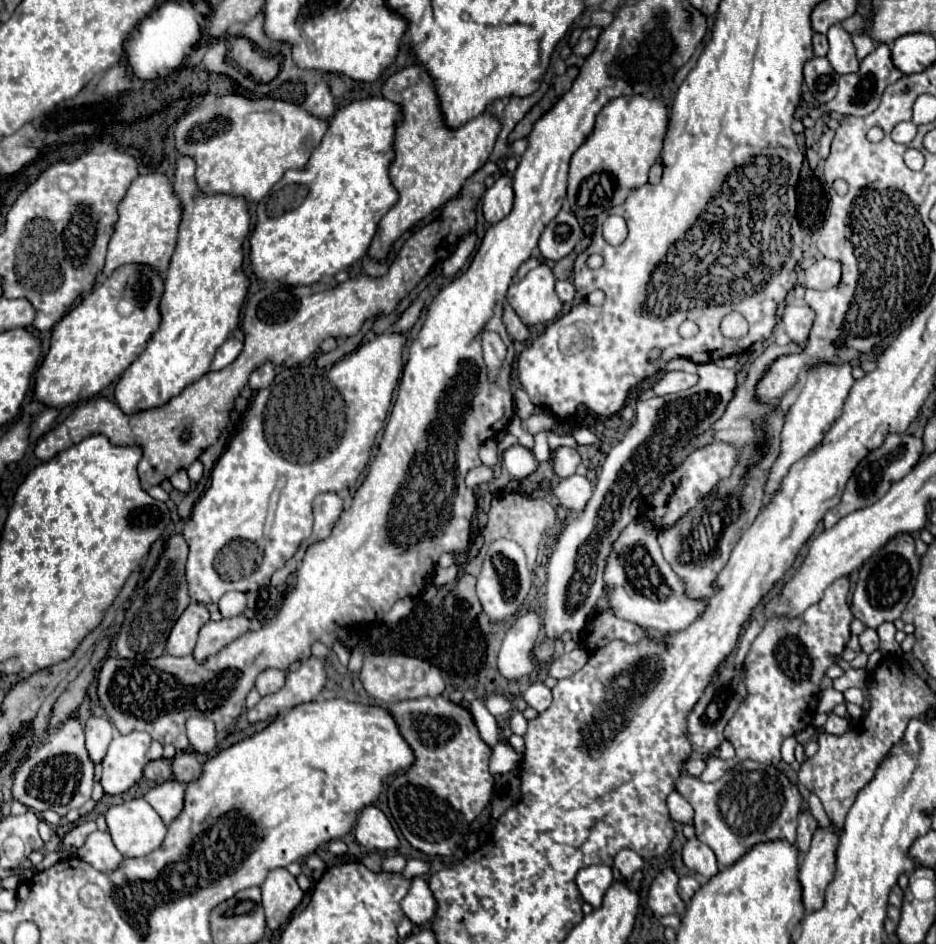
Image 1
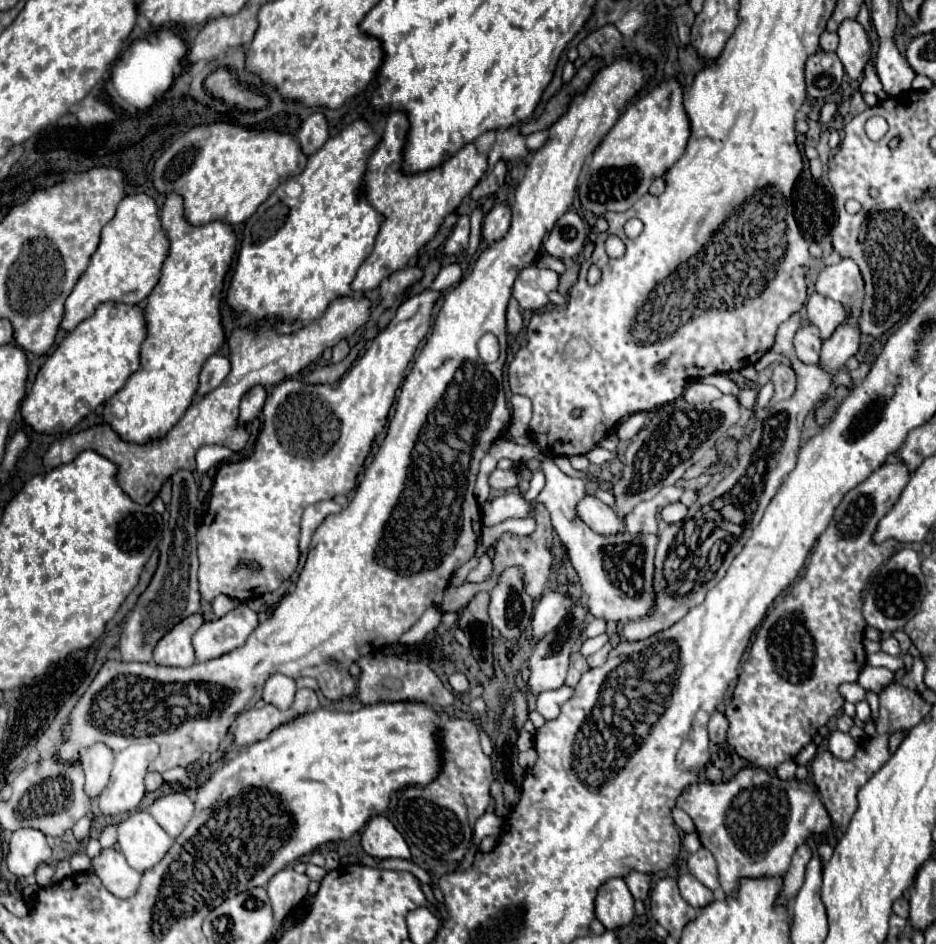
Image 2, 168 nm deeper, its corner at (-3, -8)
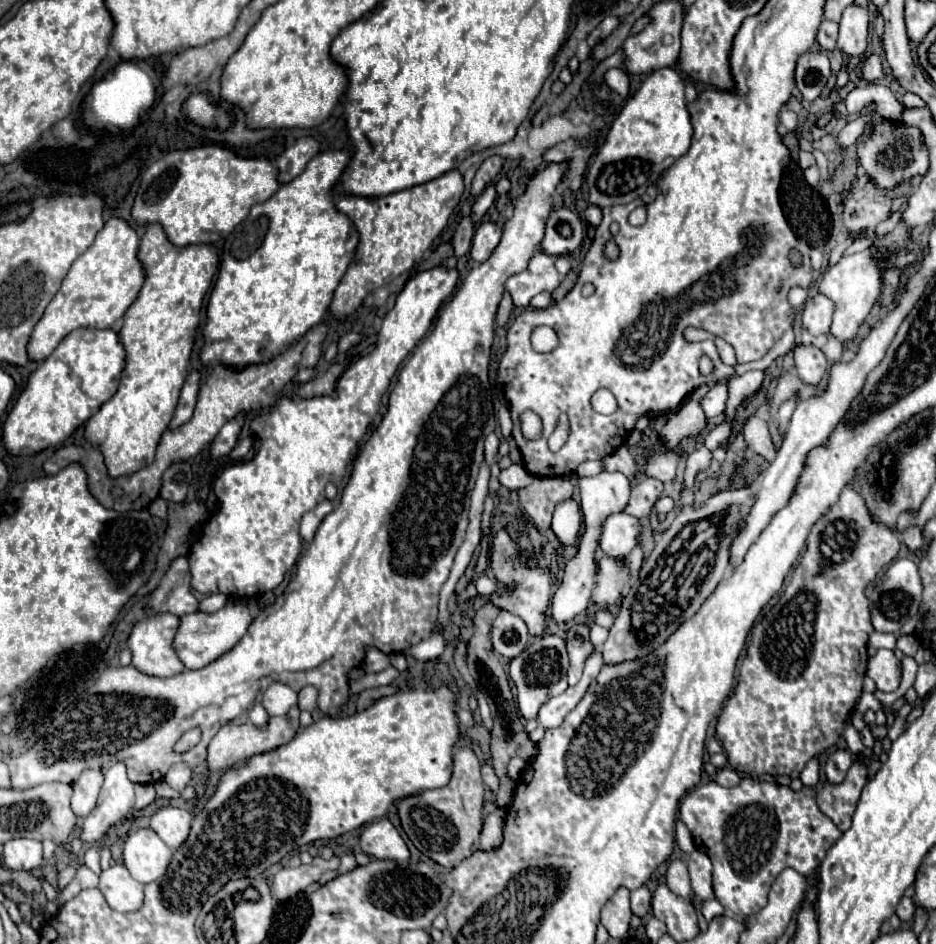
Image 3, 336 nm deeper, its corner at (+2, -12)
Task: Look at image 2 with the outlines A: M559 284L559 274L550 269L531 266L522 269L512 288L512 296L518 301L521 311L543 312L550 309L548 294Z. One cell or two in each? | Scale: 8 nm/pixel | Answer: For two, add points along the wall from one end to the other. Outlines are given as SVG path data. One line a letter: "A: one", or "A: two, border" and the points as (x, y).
A: one

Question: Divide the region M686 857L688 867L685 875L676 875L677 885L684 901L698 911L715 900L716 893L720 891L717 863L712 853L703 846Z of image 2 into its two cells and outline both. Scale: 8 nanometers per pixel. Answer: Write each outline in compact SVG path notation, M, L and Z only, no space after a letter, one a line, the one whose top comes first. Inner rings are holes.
M701 847L699 851L686 855L688 858L688 867L686 871L691 873L700 883L703 883L710 891L718 893L721 885L716 860L712 853Z
M684 871L684 873L685 875L676 875L676 878L682 898L688 905L691 905L698 911L717 898L716 893L710 891L708 887L700 883L691 873L688 871Z

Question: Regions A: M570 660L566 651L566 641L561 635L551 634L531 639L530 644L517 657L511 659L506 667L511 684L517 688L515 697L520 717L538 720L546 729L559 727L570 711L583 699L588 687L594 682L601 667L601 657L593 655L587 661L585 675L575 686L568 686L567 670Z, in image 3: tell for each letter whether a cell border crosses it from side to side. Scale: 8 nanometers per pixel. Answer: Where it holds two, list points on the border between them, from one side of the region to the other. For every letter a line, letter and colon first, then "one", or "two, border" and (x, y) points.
A: two, border (568, 687), (559, 694), (552, 696), (539, 709), (537, 713), (538, 719)

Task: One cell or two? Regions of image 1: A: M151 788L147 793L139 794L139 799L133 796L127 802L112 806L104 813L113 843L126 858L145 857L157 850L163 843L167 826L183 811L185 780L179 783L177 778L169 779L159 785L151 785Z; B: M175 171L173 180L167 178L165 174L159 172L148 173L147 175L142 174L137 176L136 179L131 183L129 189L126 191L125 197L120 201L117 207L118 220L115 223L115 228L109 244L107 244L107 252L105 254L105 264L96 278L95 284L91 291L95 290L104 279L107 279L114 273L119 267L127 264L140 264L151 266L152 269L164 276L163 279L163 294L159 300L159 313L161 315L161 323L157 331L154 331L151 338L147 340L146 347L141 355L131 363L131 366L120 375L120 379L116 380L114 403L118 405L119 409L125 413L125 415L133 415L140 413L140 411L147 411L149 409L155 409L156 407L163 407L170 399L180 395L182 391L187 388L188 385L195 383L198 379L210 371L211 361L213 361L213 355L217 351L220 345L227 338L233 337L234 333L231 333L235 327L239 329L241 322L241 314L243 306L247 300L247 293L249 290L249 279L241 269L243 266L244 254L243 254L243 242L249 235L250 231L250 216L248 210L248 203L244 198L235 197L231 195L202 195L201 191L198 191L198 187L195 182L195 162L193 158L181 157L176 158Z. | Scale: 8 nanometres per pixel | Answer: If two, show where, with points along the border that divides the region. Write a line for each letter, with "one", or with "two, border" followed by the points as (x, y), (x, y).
A: two, border (142, 794), (144, 800), (166, 826)
B: two, border (171, 180), (172, 191), (180, 205), (180, 220), (176, 242), (163, 275)

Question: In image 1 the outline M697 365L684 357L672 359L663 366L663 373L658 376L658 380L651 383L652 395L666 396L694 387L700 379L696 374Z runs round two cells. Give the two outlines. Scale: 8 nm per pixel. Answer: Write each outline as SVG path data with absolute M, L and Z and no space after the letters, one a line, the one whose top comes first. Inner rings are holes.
M680 357L677 359L672 359L665 366L663 366L663 373L669 371L681 371L696 374L698 370L697 365L698 364L693 363L691 360Z
M681 371L664 372L658 376L658 380L651 383L650 387L653 386L651 393L654 396L666 396L686 391L694 387L699 379L697 374Z

